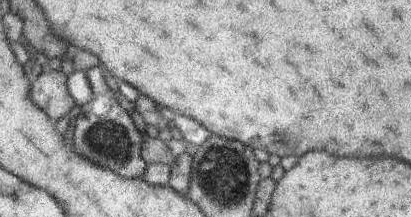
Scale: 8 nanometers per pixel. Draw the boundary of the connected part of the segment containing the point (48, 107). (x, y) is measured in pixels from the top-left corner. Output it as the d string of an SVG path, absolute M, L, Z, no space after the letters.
M62 70L42 72L34 81L34 87L31 95L35 95L35 103L39 103L53 119L67 117L73 111L75 99L70 90L70 76Z

